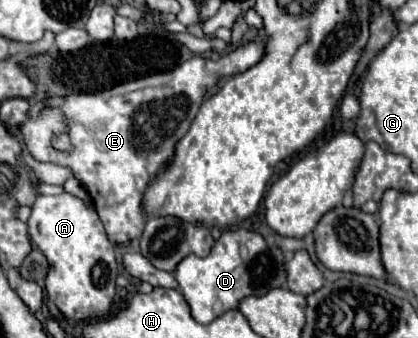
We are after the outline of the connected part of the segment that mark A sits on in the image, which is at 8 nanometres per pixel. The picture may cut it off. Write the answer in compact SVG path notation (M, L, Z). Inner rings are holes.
M69 193L39 195L27 225L33 245L43 251L49 261L45 287L47 297L55 301L59 311L75 321L109 315L117 293L117 259L97 213Z

